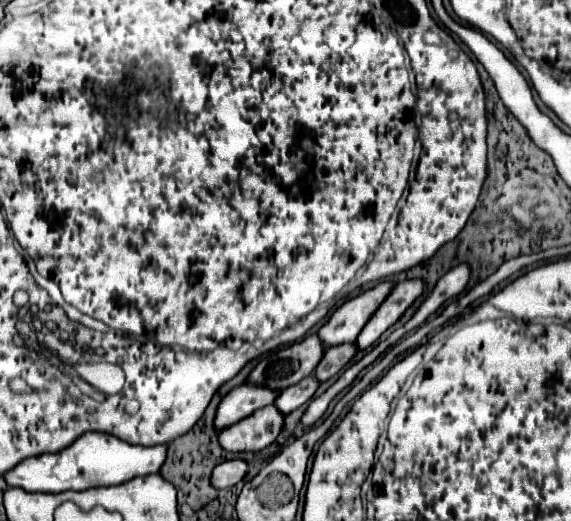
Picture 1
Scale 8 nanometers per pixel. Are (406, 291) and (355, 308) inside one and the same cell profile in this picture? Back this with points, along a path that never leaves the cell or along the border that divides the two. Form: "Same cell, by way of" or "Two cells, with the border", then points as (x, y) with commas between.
Two cells, with the border (355, 341), (360, 336), (362, 329), (369, 323), (373, 314), (380, 309), (381, 304), (384, 304), (389, 294), (394, 290), (396, 283)

